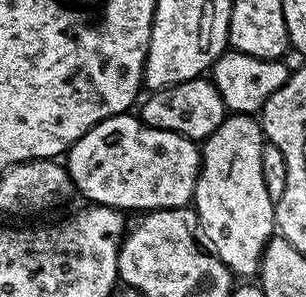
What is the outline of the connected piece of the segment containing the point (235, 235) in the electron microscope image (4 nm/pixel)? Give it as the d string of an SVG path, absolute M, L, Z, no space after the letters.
M231 113L224 116L217 131L201 145L193 213L198 228L207 229L210 252L236 278L254 278L258 274L263 251L277 229L275 201L265 187L265 175L261 171L264 144L263 130L254 116Z

